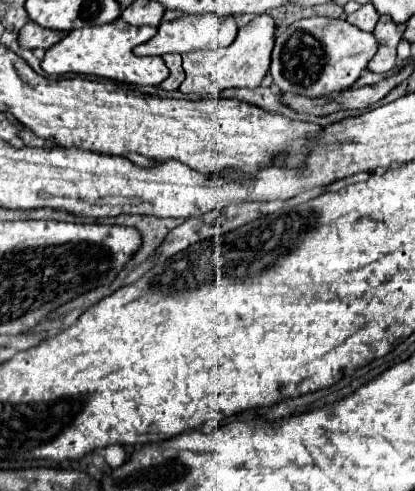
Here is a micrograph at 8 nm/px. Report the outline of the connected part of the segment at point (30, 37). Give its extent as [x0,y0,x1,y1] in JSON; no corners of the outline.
[17,20,65,50]

